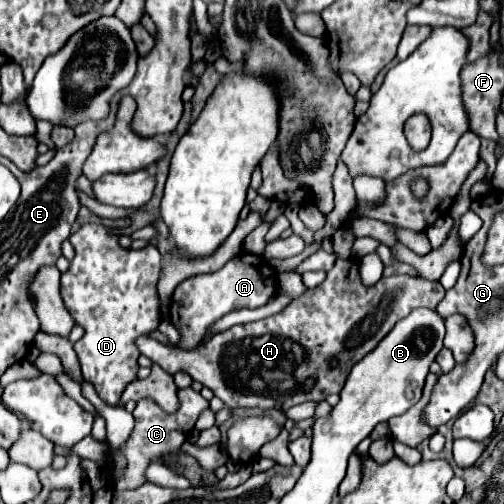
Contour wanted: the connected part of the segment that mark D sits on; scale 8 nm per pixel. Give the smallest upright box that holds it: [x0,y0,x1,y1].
[60,224,162,404]

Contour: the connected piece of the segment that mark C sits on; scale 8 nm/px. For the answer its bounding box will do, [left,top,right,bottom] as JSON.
[108,388,208,490]

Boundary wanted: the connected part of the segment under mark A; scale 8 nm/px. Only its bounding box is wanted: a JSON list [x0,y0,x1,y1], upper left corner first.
[170,252,276,350]

